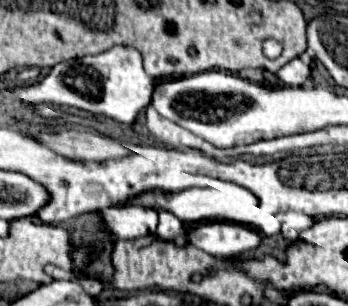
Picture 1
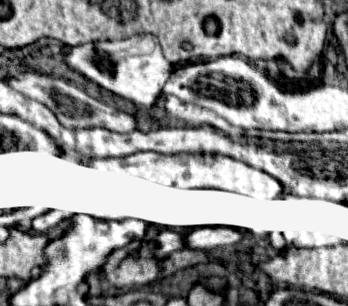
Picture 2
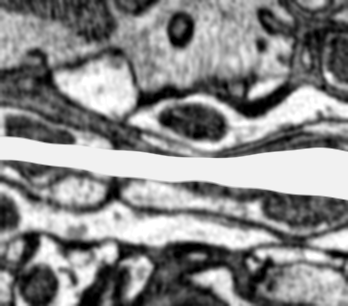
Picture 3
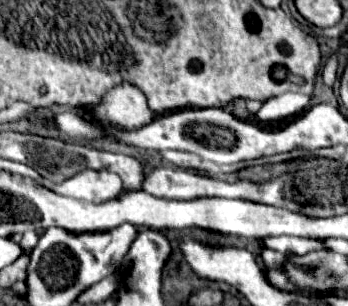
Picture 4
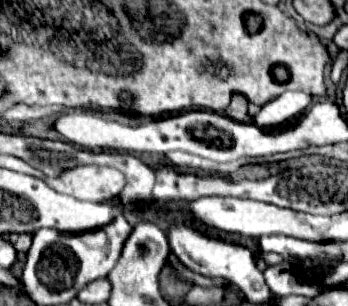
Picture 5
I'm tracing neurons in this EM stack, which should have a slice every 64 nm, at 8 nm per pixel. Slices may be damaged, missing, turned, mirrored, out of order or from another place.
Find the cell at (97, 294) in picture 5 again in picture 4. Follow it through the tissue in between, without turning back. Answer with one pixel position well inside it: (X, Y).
(104, 289)

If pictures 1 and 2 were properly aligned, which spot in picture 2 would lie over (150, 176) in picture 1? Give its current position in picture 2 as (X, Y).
(143, 147)

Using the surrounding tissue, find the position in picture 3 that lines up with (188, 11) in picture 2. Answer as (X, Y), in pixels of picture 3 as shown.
(157, 17)

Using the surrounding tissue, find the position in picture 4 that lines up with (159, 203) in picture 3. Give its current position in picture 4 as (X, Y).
(178, 190)

